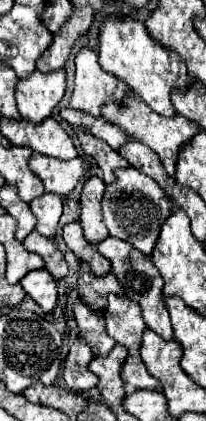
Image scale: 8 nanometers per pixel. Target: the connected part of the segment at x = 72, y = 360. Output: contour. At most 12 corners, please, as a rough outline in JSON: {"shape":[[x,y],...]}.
{"shape":[[77,339],[63,365],[63,379],[75,393],[89,391],[91,347]]}

